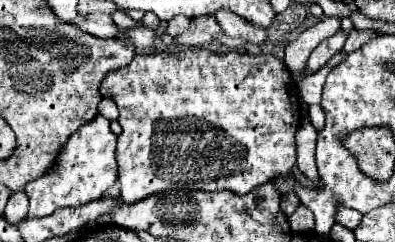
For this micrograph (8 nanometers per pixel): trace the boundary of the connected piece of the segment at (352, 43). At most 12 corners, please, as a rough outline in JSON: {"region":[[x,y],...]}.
{"region":[[353,30],[349,34],[343,52],[353,50],[377,36],[373,30]]}

